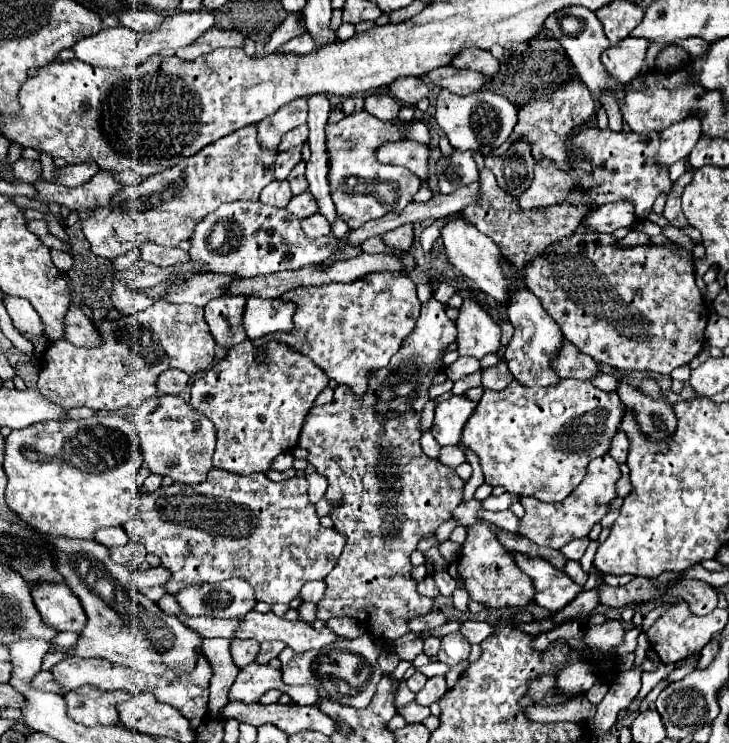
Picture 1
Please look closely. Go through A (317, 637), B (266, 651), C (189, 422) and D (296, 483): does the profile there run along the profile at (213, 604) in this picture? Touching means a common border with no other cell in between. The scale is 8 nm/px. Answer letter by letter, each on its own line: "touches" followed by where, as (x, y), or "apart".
A: touches (245, 614)
B: apart
C: apart
D: touches (222, 581)

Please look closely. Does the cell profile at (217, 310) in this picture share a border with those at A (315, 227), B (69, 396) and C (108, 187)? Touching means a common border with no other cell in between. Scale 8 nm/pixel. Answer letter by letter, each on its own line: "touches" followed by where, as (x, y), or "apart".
A: apart
B: touches (208, 327)
C: apart

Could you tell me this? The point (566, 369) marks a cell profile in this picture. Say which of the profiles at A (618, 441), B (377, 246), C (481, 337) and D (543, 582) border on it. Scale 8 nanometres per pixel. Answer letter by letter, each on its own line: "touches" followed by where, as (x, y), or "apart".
A: apart
B: apart
C: apart
D: apart

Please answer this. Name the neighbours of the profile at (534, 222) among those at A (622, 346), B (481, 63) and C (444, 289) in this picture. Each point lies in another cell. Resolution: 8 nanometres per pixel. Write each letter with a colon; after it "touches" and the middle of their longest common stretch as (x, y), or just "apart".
A: touches (547, 248)
B: apart
C: apart

